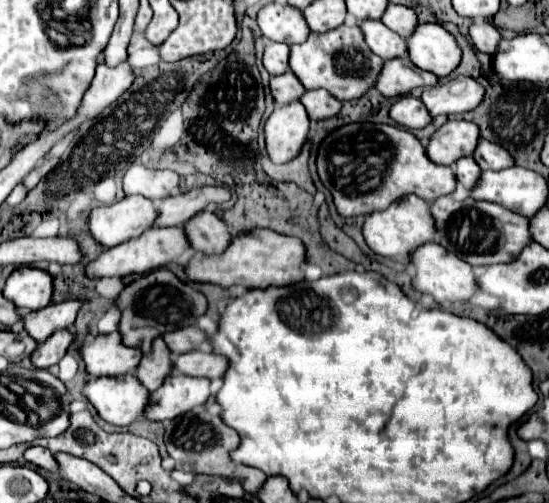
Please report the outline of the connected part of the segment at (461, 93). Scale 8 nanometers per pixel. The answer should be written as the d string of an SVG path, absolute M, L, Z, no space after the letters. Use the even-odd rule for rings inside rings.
M457 76L445 84L425 86L421 100L431 116L469 112L483 100L483 86L471 76Z

